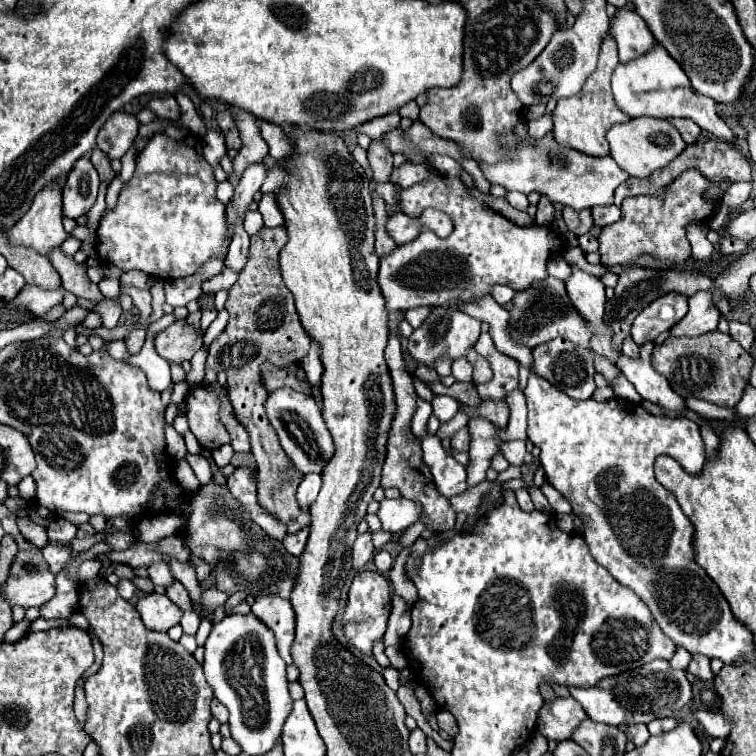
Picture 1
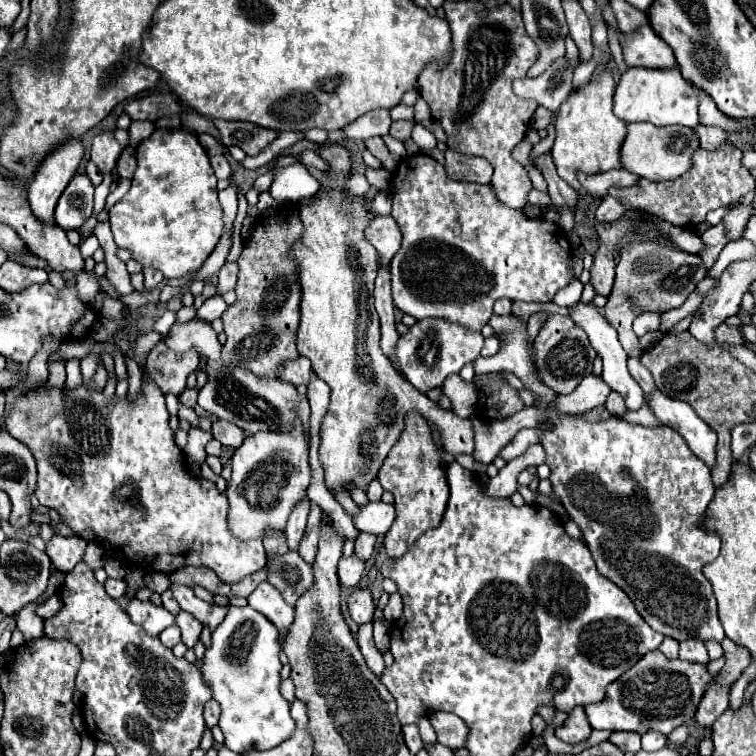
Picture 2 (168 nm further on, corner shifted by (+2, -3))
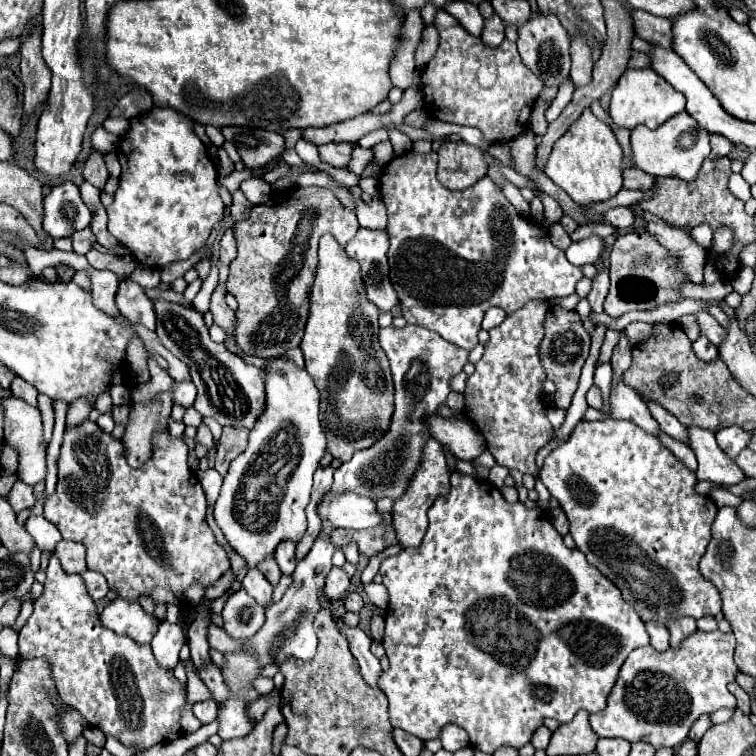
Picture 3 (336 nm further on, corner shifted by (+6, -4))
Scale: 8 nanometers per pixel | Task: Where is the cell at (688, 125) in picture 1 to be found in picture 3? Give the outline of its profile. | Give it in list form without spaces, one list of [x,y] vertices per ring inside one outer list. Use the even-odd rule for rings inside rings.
[[[712,134],[712,136],[710,136],[710,142],[712,142],[712,154],[710,154],[712,160],[718,160],[718,158],[722,158],[722,156],[728,156],[730,150],[734,148],[734,144],[732,144],[728,138],[718,136],[718,134]]]

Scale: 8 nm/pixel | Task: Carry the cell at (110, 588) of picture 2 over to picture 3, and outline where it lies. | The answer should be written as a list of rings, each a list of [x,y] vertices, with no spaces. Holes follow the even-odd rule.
[[[84,570],[80,576],[82,576],[82,580],[86,584],[86,590],[88,590],[88,596],[92,600],[100,600],[108,594],[108,582],[106,582],[104,576],[100,576],[100,572]]]

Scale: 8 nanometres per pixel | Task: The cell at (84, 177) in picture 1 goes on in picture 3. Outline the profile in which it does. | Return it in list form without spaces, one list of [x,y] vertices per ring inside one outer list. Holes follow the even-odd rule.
[[[62,182],[52,186],[44,198],[42,230],[52,238],[66,238],[90,224],[90,210],[84,206],[78,186]]]

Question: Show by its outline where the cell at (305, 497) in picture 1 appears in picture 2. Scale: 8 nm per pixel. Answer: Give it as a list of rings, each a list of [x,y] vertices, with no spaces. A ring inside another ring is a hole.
[[[304,497],[304,501],[300,501],[294,511],[290,513],[290,519],[288,519],[288,525],[286,525],[286,537],[288,537],[288,545],[290,545],[290,551],[296,551],[298,547],[298,541],[302,539],[304,535],[304,527],[306,527],[306,521],[308,521],[308,513],[310,513],[310,499]]]

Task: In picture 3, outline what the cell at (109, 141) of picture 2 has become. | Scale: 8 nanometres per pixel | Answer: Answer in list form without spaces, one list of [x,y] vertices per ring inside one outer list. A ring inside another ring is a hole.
[[[92,152],[82,168],[82,178],[86,182],[90,182],[92,186],[96,186],[98,190],[104,188],[106,180],[108,180],[108,170],[104,166],[104,160],[102,160],[102,154],[100,152]]]

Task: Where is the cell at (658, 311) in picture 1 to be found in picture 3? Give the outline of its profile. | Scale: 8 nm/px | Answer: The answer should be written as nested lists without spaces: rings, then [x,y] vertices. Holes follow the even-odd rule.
[[[632,322],[624,328],[624,334],[630,340],[630,344],[638,344],[652,334],[652,326],[646,324],[646,322]]]

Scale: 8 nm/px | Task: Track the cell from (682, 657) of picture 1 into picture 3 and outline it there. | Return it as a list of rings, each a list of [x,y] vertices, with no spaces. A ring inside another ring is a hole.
[[[646,622],[646,630],[650,634],[650,644],[656,648],[656,650],[668,650],[670,646],[670,638],[668,638],[668,630],[660,624],[660,622]]]

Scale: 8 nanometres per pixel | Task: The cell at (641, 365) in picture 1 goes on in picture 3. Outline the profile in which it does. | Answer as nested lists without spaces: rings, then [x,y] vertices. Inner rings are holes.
[[[688,428],[690,448],[698,458],[698,480],[710,480],[716,484],[740,484],[746,476],[732,458],[718,446],[714,432],[704,428]]]

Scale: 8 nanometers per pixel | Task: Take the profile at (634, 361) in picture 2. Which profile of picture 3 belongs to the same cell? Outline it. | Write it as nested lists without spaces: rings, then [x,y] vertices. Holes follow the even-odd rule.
[[[646,400],[646,404],[652,410],[652,416],[656,418],[656,422],[660,424],[660,430],[664,434],[668,434],[674,440],[680,440],[680,442],[688,444],[688,430],[668,410],[662,410],[656,402],[650,402],[650,400]]]

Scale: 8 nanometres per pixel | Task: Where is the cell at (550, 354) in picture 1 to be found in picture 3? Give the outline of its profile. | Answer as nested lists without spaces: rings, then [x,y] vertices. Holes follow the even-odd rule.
[[[552,306],[546,314],[546,336],[540,344],[540,358],[542,358],[542,366],[548,374],[548,380],[552,380],[556,384],[556,394],[554,394],[556,408],[568,410],[572,396],[578,388],[580,370],[584,366],[584,360],[588,358],[588,350],[590,350],[590,334],[584,330],[578,312],[564,310],[560,306]]]

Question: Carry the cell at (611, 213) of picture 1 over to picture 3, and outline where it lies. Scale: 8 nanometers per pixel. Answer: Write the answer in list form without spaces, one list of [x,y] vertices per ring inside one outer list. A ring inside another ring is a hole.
[[[618,206],[618,208],[608,210],[604,214],[604,218],[616,228],[630,228],[634,224],[634,212],[632,212],[632,208],[626,208],[626,206]]]

